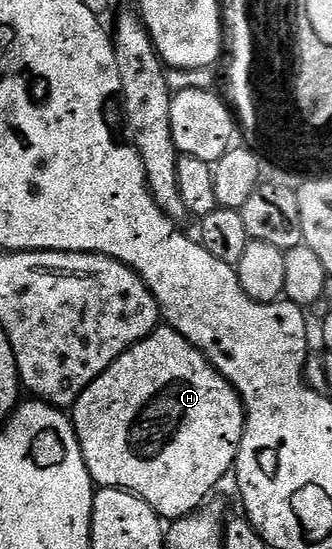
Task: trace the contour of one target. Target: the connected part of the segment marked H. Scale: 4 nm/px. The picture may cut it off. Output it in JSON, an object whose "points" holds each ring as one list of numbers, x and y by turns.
{"points":[[166,325,156,327,153,333,149,333,141,341,137,341,137,345,133,345,125,353,121,353,121,357,117,357,117,361,113,361,113,365,109,365,109,369,105,369,105,373,98,375,79,394,75,406,70,408,69,414,77,433,77,441,81,445,81,453,85,457,85,469,89,469,92,484,96,488,112,487,133,493,141,501,145,501,145,505,153,508,159,514,160,519,164,521,174,521,184,519,186,515,194,515,210,500,207,498,210,497,211,490,226,475,228,478,232,474,247,416,243,412,243,402,235,391,234,385,189,340,181,337,181,333,177,333]]}

